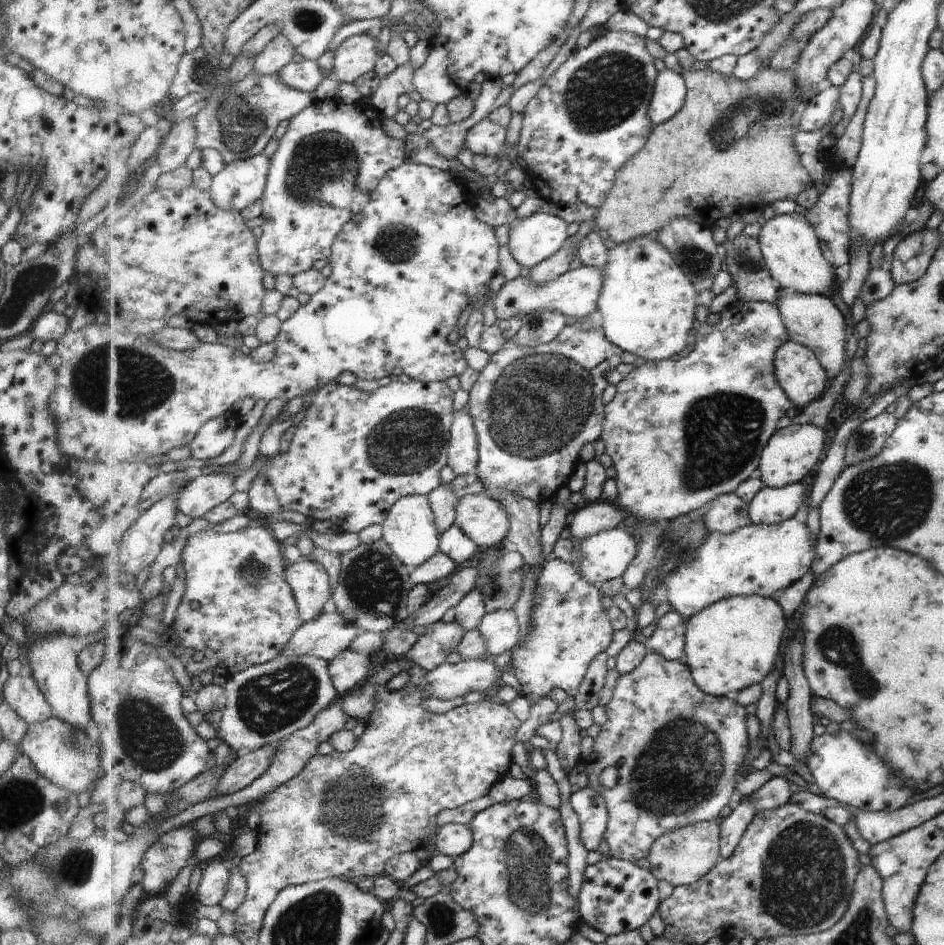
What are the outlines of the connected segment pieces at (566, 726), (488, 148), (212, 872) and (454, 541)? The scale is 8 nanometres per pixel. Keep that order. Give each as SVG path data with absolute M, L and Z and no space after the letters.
M567 714L561 716L559 720L562 725L562 738L556 744L555 754L561 759L563 768L568 772L573 770L581 762L581 728L577 724L575 716Z
M481 119L473 125L466 134L466 146L476 154L491 155L504 166L506 151L503 149L507 130L491 119Z
M208 861L202 871L197 900L207 906L220 904L228 893L229 881L232 880L231 870L227 870L222 862Z
M456 524L442 533L440 551L453 559L459 567L469 565L472 558L479 554L477 546L478 544Z

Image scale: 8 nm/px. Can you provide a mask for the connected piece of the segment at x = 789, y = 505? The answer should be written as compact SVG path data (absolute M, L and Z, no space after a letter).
M795 483L786 487L764 486L750 502L750 517L753 523L778 525L793 519L803 503L808 502L805 486Z

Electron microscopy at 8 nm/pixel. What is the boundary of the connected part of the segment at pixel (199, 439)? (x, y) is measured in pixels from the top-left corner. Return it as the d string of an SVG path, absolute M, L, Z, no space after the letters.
M231 411L223 416L206 422L189 445L193 458L217 458L235 442L235 429L239 426L239 417Z

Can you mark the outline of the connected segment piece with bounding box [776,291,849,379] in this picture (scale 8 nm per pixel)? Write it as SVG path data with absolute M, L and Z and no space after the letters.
M784 291L776 302L784 323L789 330L790 340L796 343L804 343L818 356L828 372L831 372L831 379L835 378L844 369L844 362L847 360L845 344L845 325L849 322L847 316L839 312L830 294L801 294L793 291Z

